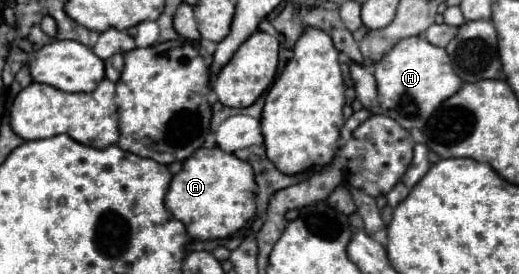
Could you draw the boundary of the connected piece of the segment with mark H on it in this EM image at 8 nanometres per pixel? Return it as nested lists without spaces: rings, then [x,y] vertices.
[[[411,36],[397,42],[381,62],[375,64],[375,80],[379,90],[379,110],[397,120],[405,130],[423,130],[431,114],[443,100],[461,88],[461,78],[453,72],[445,48],[431,46],[425,38]]]

